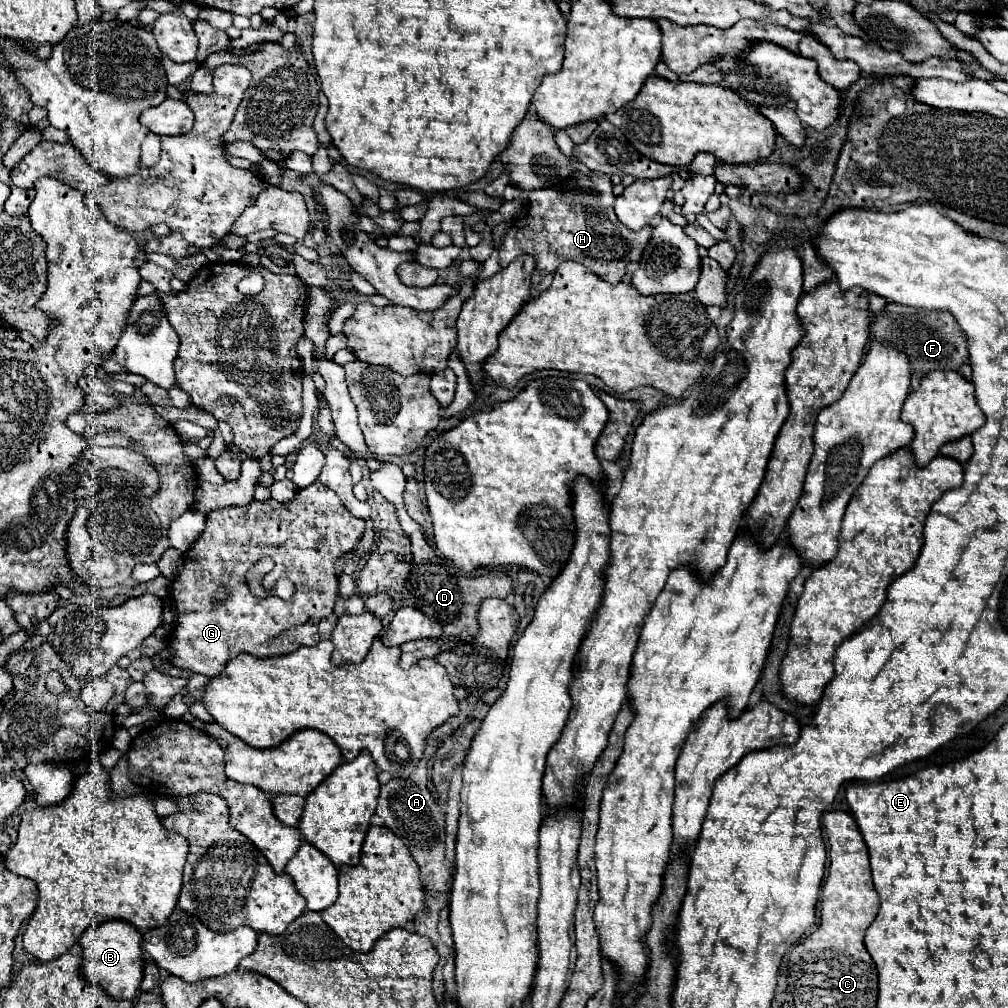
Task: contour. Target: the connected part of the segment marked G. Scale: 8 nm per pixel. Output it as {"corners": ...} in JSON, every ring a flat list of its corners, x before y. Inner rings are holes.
{"corners":[[321,482,311,484,295,494,293,500,281,504,275,500,269,502,251,502,241,508,221,508,213,510,207,518,207,526,203,536,183,554,183,570,179,580,173,580,171,596,177,608,175,628,169,636,169,648,173,650,171,664,177,668,191,670,195,674,203,674,207,678,217,678,229,660,237,654,253,654,259,658,269,656,285,656,295,652,299,646,315,646,321,638,317,634,317,626,323,618,333,614,333,604,337,600,337,574,333,570,333,560,355,548,359,538,363,536,365,522,355,518,339,500,339,496,323,486],[261,558,273,558,275,568,263,576,263,588,271,590,281,576,287,576,295,582,295,596,291,600,281,600,275,596,255,598,249,592,245,582,245,574,253,568],[219,586,227,586,231,590,229,598,221,606,213,606,211,598]]}

